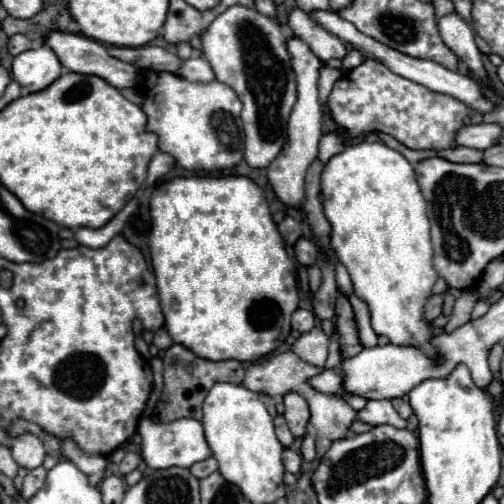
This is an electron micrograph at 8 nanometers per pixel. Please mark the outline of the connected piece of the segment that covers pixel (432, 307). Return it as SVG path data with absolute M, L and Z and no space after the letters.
M433 295L425 305L425 313L423 313L425 323L433 323L441 315L441 307L443 307L443 295Z

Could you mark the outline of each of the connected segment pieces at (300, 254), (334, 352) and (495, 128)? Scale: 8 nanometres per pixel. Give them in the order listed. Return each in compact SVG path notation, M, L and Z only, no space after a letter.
M301 237L301 239L295 243L295 257L297 257L297 261L299 261L301 265L305 265L305 267L315 265L315 263L317 263L317 247L315 247L309 239Z
M333 333L331 343L329 343L329 359L325 363L327 369L337 369L341 363L341 355L339 355L339 343L337 343L337 333Z
M483 123L481 125L465 125L457 131L455 143L483 151L483 149L495 145L499 135L501 135L499 125L483 125Z

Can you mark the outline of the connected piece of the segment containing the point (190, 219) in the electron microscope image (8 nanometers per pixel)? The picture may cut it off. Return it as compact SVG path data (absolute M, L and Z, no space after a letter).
M225 175L225 177L175 177L163 185L159 185L153 191L151 197L151 229L149 232L150 261L155 277L157 277L157 291L165 315L165 329L171 335L173 343L185 345L189 351L193 351L197 357L209 359L209 361L243 361L253 363L271 351L277 349L279 335L283 331L283 325L289 325L293 311L298 308L299 293L295 279L296 267L292 259L289 259L283 239L277 231L275 221L271 219L267 199L263 191L247 177L237 175Z

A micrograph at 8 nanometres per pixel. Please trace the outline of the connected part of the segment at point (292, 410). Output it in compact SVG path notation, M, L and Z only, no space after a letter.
M287 393L285 397L285 419L295 437L303 437L309 423L307 401L297 393Z

